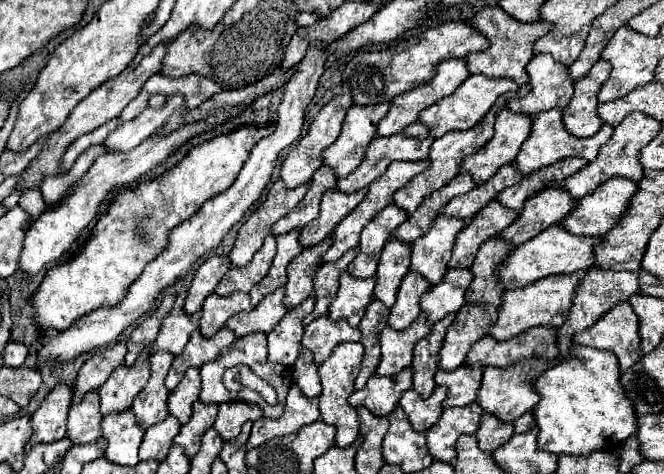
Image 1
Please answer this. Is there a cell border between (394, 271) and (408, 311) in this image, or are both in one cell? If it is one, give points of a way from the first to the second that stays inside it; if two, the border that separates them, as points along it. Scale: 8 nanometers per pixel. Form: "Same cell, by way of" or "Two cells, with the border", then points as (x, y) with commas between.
Two cells, with the border (390, 309), (392, 308), (392, 305), (395, 305), (396, 293), (399, 291), (403, 278), (410, 271)

